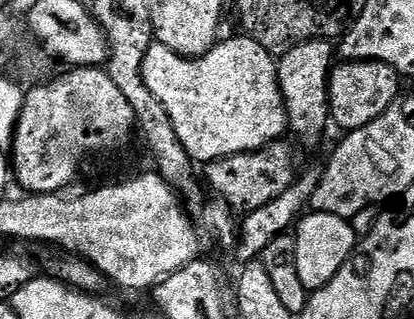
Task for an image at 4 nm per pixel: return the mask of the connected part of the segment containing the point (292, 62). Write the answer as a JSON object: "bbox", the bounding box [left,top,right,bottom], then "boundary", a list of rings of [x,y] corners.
{"bbox":[278,39,333,143],"boundary":[[[310,39],[284,55],[278,56],[279,92],[287,107],[287,125],[290,134],[296,135],[303,143],[315,143],[329,127],[329,108],[327,105],[327,82],[331,79],[333,66],[333,47],[328,40]]]}

